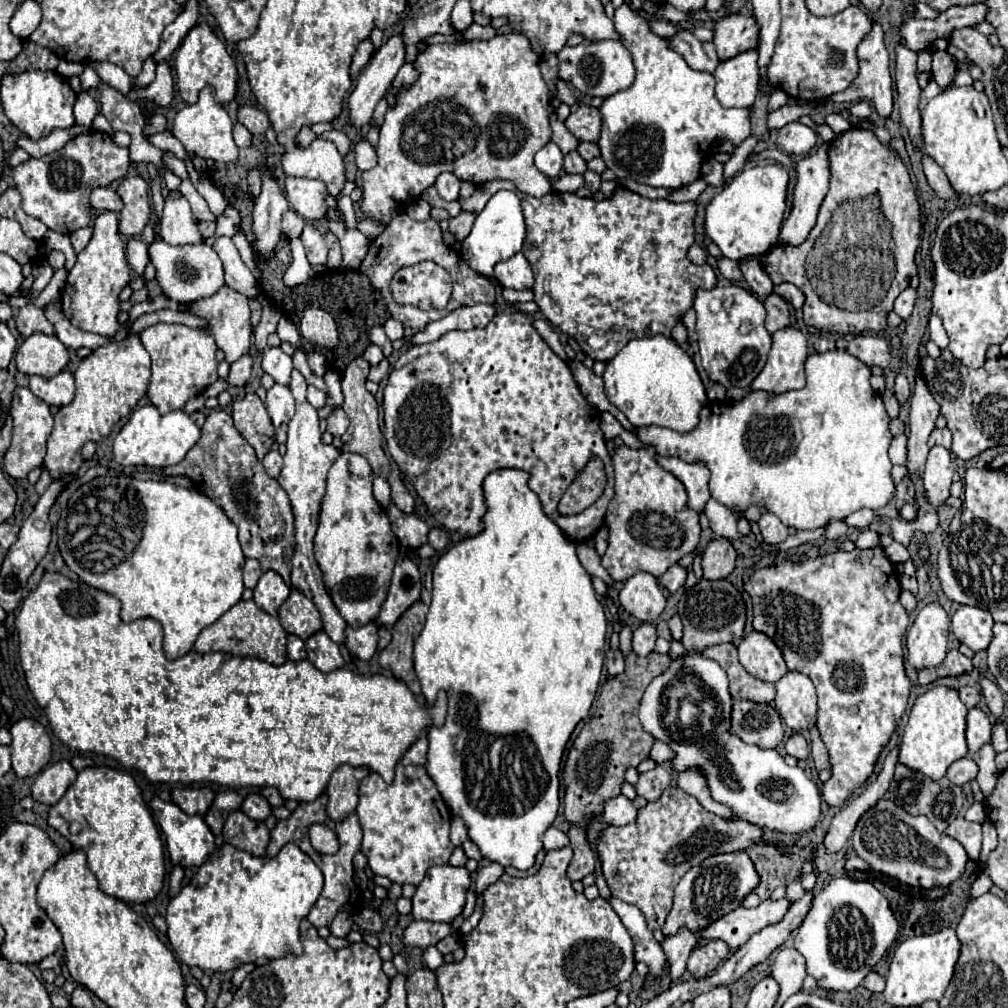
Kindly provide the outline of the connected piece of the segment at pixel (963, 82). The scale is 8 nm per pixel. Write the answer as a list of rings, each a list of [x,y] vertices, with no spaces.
[[[957,68],[955,70],[955,78],[949,84],[949,88],[953,88],[953,86],[969,86],[969,84],[973,84],[973,78],[971,78],[969,70],[967,68]]]

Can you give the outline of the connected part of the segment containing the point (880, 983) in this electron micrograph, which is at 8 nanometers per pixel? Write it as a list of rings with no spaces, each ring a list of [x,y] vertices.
[[[869,972],[867,976],[865,976],[865,980],[863,980],[863,986],[867,988],[867,990],[871,990],[871,992],[883,992],[885,990],[885,978],[883,976],[879,976],[877,972]]]

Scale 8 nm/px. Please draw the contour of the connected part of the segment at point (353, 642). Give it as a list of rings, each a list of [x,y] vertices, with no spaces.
[[[369,622],[361,628],[347,626],[345,630],[345,644],[361,660],[369,660],[377,650],[377,624]]]

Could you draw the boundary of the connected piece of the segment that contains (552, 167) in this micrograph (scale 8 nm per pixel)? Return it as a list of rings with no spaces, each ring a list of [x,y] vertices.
[[[555,142],[545,144],[537,154],[535,154],[535,166],[547,176],[547,178],[557,178],[561,168],[563,168],[563,154]]]

